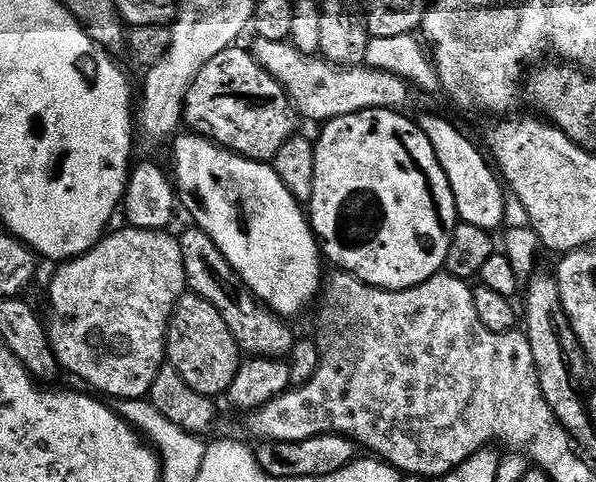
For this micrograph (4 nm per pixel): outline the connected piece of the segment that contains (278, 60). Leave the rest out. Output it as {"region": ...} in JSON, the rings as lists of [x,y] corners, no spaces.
{"region":[[[290,42],[262,44],[262,58],[259,64],[273,80],[282,85],[290,98],[297,115],[306,120],[325,122],[348,114],[363,112],[369,108],[405,109],[410,100],[411,85],[391,72],[381,72],[366,66],[334,67],[323,58],[305,56],[297,52]]]}

